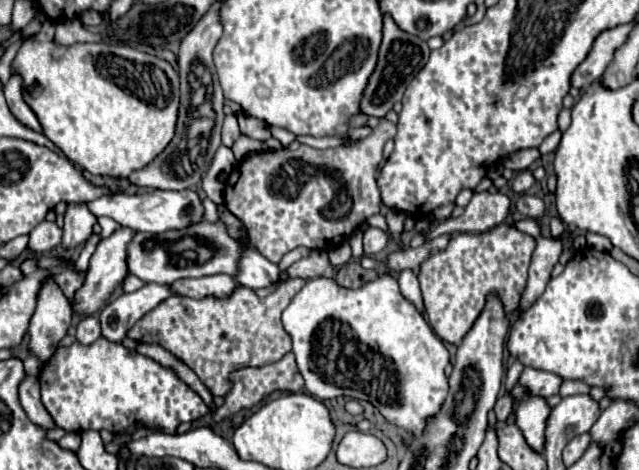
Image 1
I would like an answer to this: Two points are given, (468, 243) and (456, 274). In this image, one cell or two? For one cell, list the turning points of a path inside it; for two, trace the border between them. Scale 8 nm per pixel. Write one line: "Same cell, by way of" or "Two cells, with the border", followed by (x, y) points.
Same cell, by way of (457, 250)

